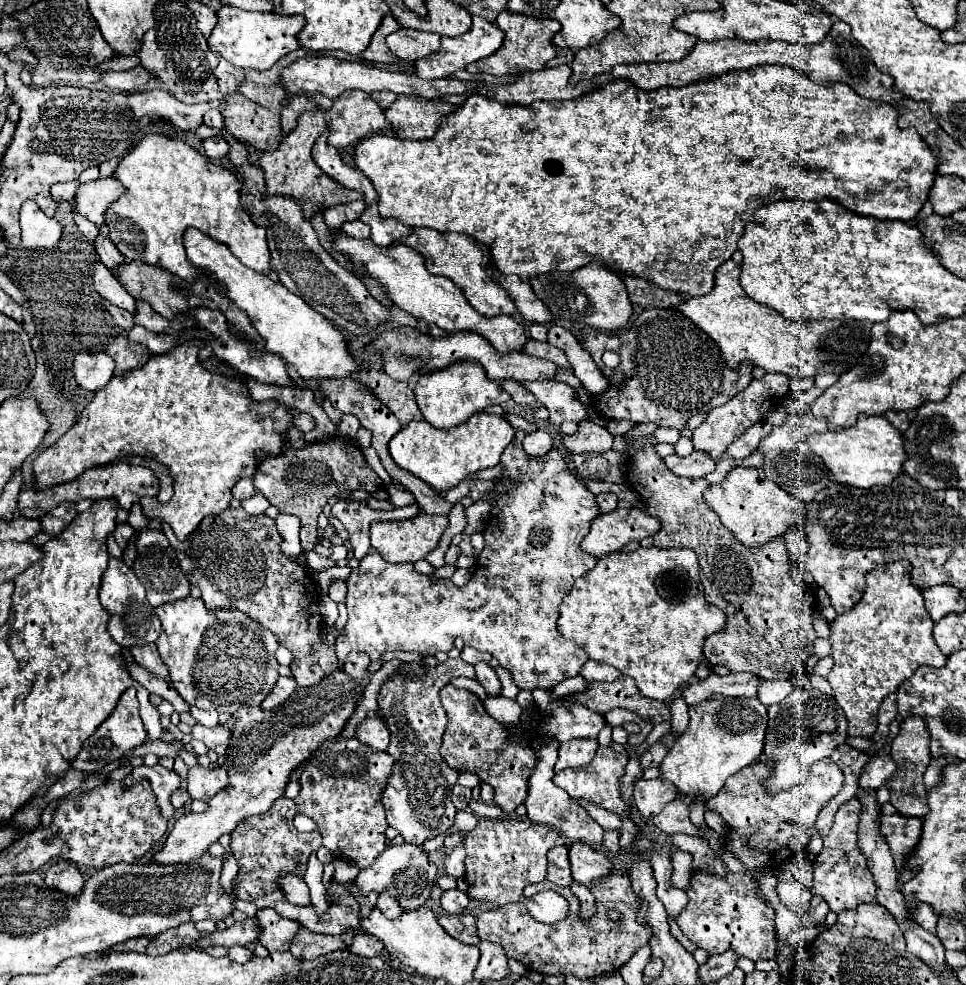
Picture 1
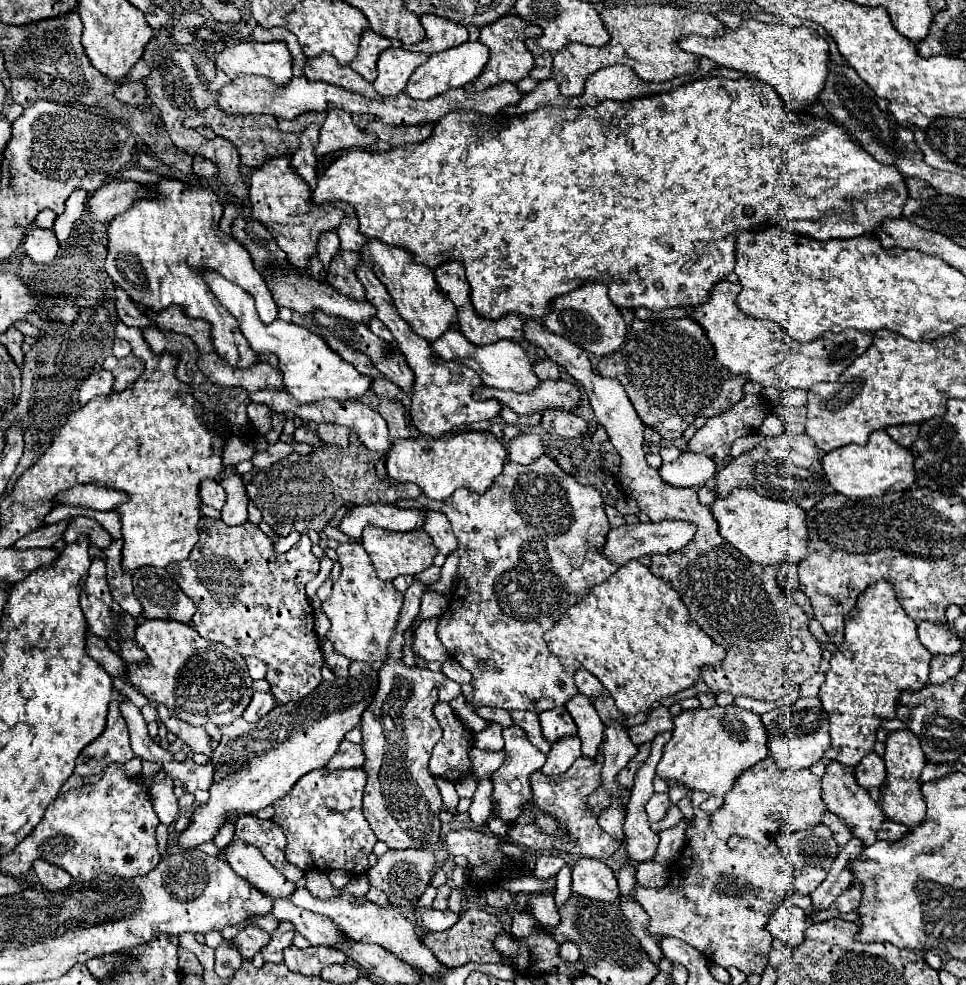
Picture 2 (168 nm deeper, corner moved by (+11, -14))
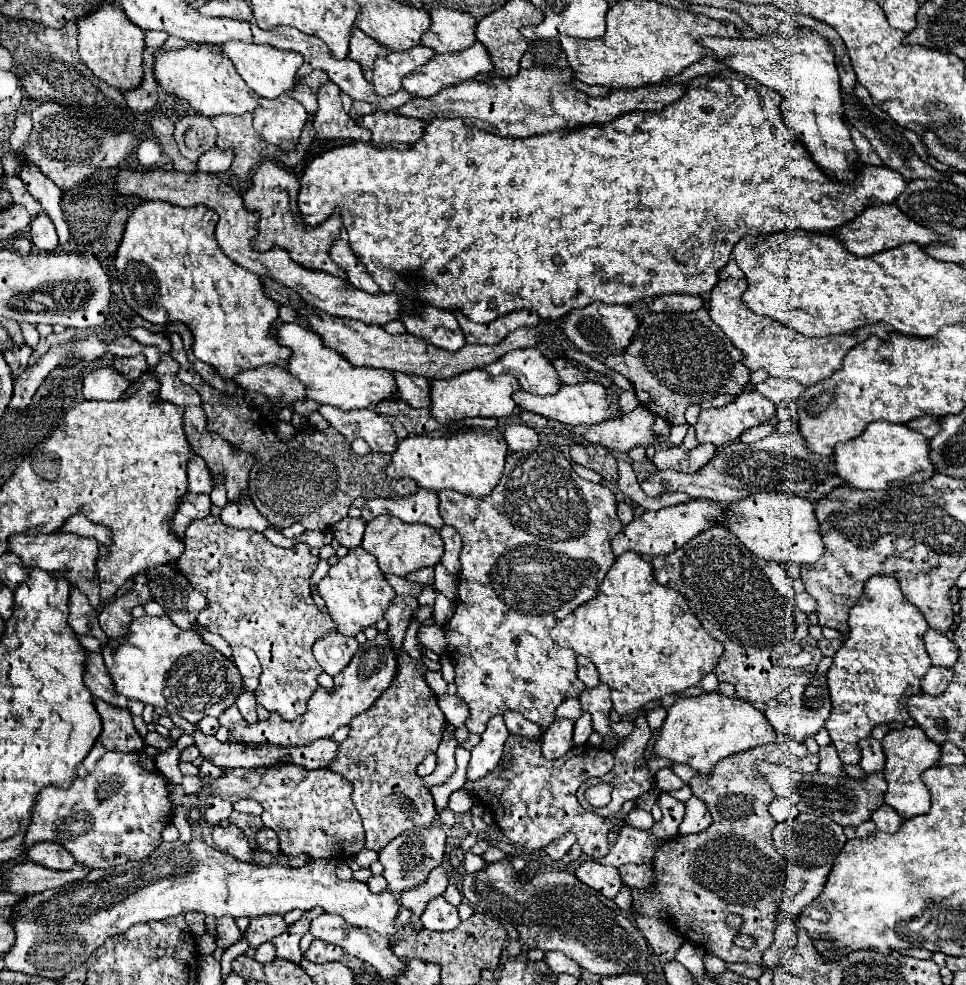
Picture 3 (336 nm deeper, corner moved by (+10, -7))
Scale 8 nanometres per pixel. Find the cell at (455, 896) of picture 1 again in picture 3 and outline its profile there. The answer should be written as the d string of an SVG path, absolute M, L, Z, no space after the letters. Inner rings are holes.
M443 896L431 900L425 908L425 912L421 914L421 924L427 930L437 930L437 932L445 932L445 930L453 930L459 926L459 912L453 904L445 902Z

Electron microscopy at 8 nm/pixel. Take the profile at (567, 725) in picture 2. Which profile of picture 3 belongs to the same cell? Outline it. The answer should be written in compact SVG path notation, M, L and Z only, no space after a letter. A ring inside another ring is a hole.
M569 698L565 700L557 710L555 710L555 718L561 720L561 718L569 718L569 720L577 720L579 716L583 714L581 710L581 704L575 700L575 698Z

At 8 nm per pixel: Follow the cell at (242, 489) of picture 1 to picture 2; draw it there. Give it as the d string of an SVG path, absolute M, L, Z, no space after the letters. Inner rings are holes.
M204 481L200 485L200 499L202 499L202 505L222 509L226 503L226 493L218 481Z

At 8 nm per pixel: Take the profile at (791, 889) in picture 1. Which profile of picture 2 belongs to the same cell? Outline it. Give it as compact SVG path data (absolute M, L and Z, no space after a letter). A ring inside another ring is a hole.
M782 901L770 921L768 921L768 931L772 937L780 939L788 947L798 947L804 941L804 931L806 931L806 913L792 905L790 901Z

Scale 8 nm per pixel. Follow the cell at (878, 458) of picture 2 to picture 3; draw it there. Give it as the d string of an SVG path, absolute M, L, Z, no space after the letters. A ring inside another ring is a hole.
M873 422L861 436L839 444L833 458L835 474L857 490L887 490L891 486L897 488L911 482L923 482L933 476L929 440L923 434L911 432L905 424Z

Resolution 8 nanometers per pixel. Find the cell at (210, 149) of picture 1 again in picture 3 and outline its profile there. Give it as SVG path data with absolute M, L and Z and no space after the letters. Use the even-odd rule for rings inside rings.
M213 146L211 150L207 150L199 162L197 162L197 168L201 172L209 172L209 174L219 174L219 172L225 172L229 170L233 162L233 152L231 150L221 150L217 146Z

